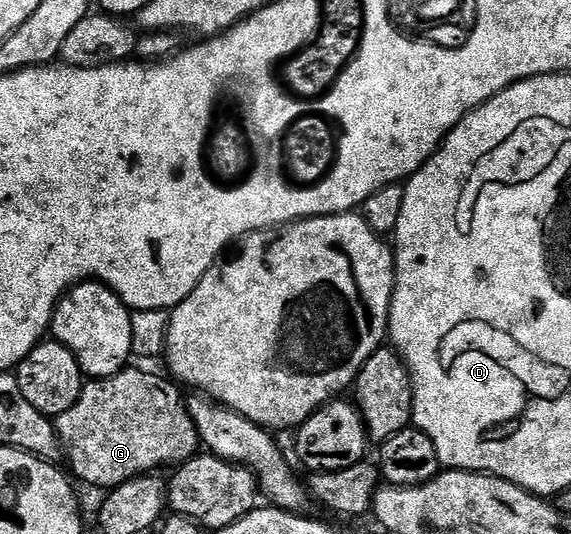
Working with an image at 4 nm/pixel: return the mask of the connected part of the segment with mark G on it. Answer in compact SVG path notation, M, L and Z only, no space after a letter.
M127 368L110 378L95 378L83 385L76 404L53 419L64 458L70 461L69 473L75 479L78 477L90 486L113 488L137 478L139 474L158 472L161 466L184 463L199 453L198 429L186 410L187 399L182 398L183 391L169 377L166 378L149 374L146 370Z

